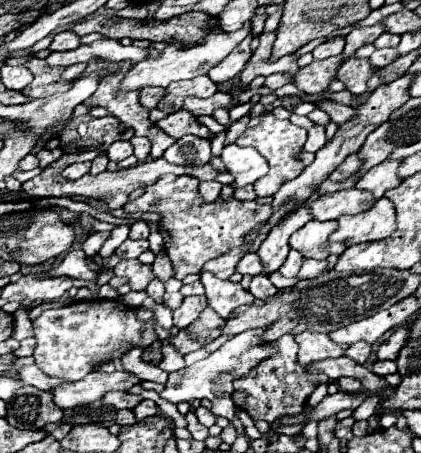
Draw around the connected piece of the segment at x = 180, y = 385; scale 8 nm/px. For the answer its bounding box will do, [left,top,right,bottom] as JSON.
[163,329,277,434]

